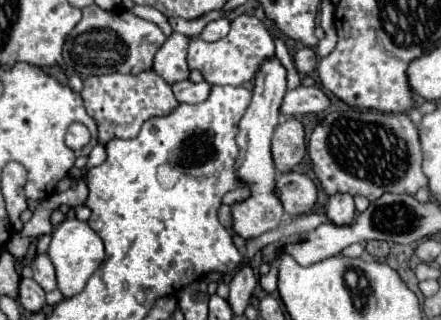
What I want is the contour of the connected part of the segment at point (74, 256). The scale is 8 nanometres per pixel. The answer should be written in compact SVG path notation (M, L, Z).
M64 219L52 233L52 243L48 247L48 255L56 267L56 281L58 281L58 289L62 291L64 297L72 297L76 293L80 293L86 285L86 281L90 279L90 275L100 267L100 263L104 261L104 243L98 237L98 233L80 219Z

